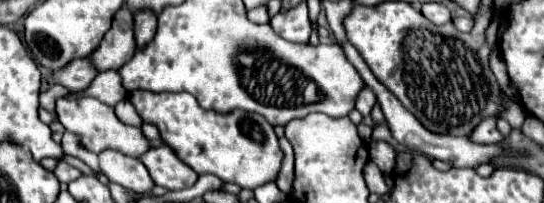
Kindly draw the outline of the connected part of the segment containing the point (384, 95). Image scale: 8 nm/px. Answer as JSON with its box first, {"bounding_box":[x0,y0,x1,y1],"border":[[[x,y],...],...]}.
{"bounding_box":[339,41,501,167],"border":[[[339,41],[339,47],[343,47],[343,53],[347,55],[347,59],[353,63],[353,67],[357,67],[357,71],[361,73],[361,79],[365,79],[367,87],[375,93],[375,97],[377,97],[377,101],[379,101],[379,105],[381,105],[381,109],[383,109],[383,115],[385,115],[385,119],[387,119],[387,125],[389,125],[389,129],[391,129],[391,133],[393,133],[393,137],[395,137],[401,145],[405,145],[407,149],[411,149],[411,151],[421,151],[423,155],[427,155],[427,157],[431,157],[431,159],[441,159],[441,161],[449,163],[451,167],[475,167],[475,165],[479,165],[479,163],[489,163],[491,157],[495,157],[495,155],[501,151],[497,145],[475,145],[475,143],[471,143],[467,137],[439,135],[439,133],[433,133],[433,131],[421,127],[421,121],[417,121],[413,113],[405,111],[405,107],[401,107],[399,99],[397,99],[395,95],[391,95],[389,89],[385,89],[381,83],[377,83],[375,75],[371,73],[371,69],[367,67],[367,63],[363,61],[363,57],[359,55],[359,51],[357,51],[351,43],[347,43],[347,41],[341,43],[341,41]]]}

